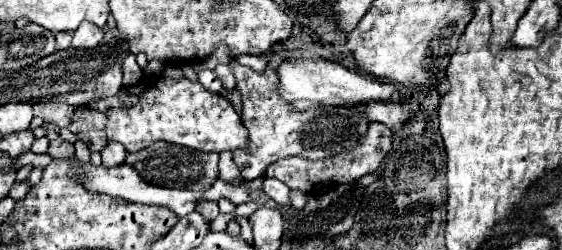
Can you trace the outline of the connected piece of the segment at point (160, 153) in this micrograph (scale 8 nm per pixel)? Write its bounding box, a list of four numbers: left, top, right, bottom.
[126,142,218,190]

